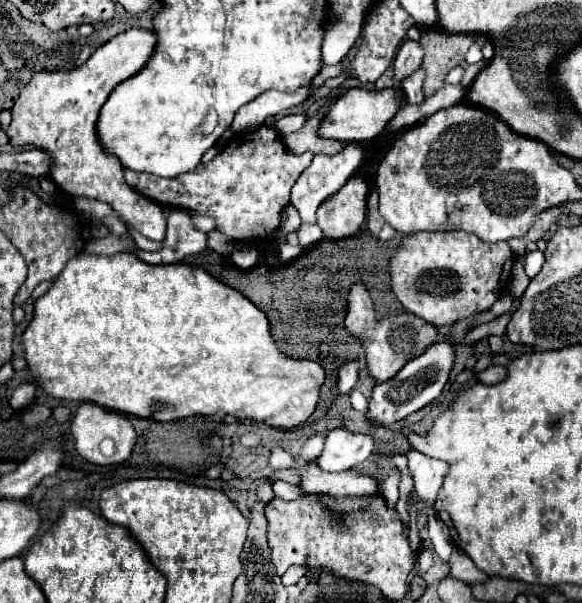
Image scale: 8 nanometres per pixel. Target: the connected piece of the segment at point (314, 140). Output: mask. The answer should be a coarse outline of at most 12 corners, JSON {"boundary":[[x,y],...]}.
{"boundary":[[329,104],[309,116],[295,134],[283,136],[295,154],[337,154],[343,144],[323,140],[319,124]]}

